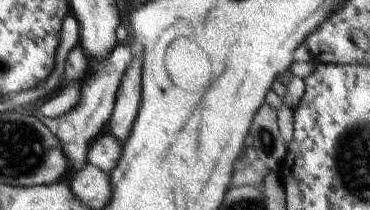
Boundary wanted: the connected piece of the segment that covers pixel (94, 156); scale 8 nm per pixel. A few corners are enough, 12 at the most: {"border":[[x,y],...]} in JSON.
{"border":[[101,134],[87,161],[110,174],[123,155],[123,144]]}

